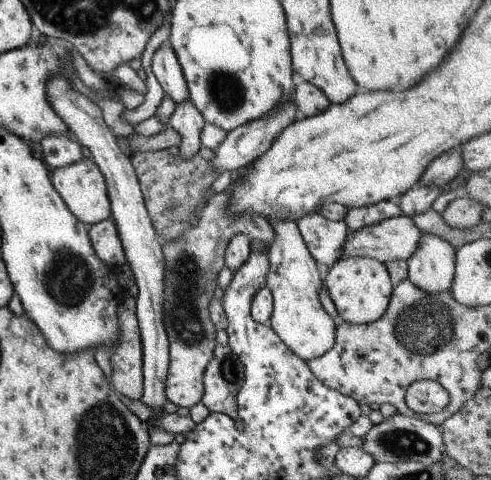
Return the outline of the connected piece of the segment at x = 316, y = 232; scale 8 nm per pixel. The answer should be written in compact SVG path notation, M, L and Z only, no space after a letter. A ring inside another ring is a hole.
M319 211L306 213L296 226L310 256L330 268L336 259L343 256L343 242L348 231L344 221L331 221Z

